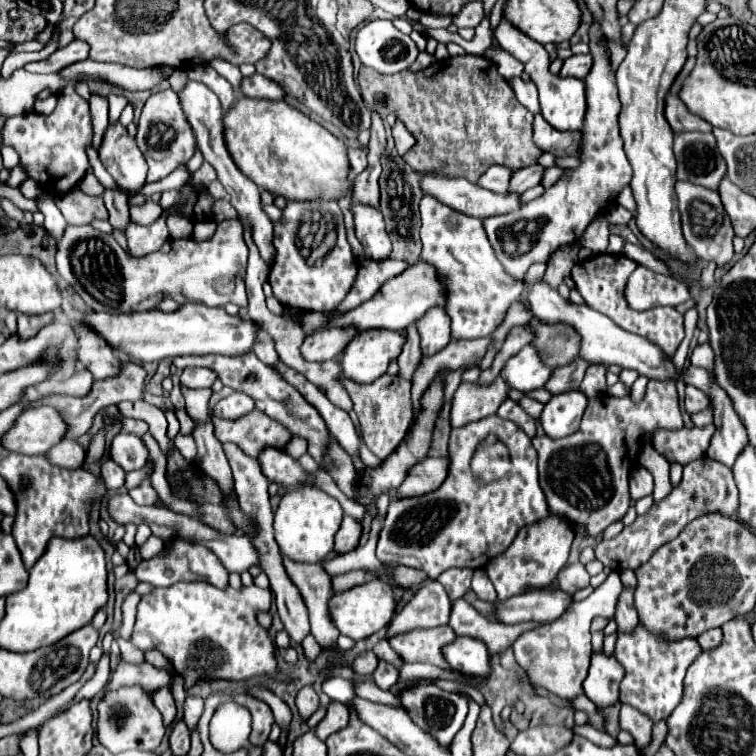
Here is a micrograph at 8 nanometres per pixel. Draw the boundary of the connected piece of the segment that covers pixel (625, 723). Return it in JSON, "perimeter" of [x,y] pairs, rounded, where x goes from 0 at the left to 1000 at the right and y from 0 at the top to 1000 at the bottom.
{"perimeter":[[[821,931],[819,960],[837,974],[843,989],[853,989],[861,981],[861,960],[864,960],[864,955],[831,931]]]}

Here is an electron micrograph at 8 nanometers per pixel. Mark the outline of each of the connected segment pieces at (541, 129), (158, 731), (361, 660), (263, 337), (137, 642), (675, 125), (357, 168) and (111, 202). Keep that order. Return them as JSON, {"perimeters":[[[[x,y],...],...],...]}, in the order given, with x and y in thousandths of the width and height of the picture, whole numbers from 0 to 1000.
{"perimeters":[[[[708,151],[705,159],[705,185],[731,206],[761,206],[766,198],[769,175],[739,175],[729,169],[716,151]]],[[[184,907],[142,915],[142,921],[131,926],[128,939],[131,939],[128,976],[149,997],[165,992],[205,992],[218,974],[218,960],[216,960],[216,950],[210,947],[210,939],[202,934],[200,923]]],[[[480,862],[478,868],[472,868],[467,873],[464,884],[467,884],[470,892],[480,892],[483,894],[483,892],[493,892],[499,878],[501,878],[501,873],[499,873],[499,868],[493,862]]],[[[344,439],[333,463],[348,480],[361,484],[369,478],[362,456],[364,454],[356,442]]],[[[237,770],[224,778],[202,778],[181,802],[181,823],[171,849],[187,862],[208,857],[242,897],[245,913],[263,899],[364,897],[369,892],[364,849],[340,825],[340,810],[353,810],[356,799],[358,780],[340,775],[290,780],[274,770]]],[[[885,124],[880,130],[880,156],[885,161],[885,167],[893,172],[893,175],[901,175],[901,172],[925,172],[925,175],[940,175],[943,167],[930,161],[925,153],[914,151],[911,143],[890,124]]],[[[464,196],[462,198],[462,217],[464,217],[467,233],[472,233],[475,228],[480,228],[485,222],[485,204],[478,196]]],[[[139,251],[136,257],[136,267],[144,278],[144,296],[157,304],[165,307],[168,296],[171,296],[171,270],[168,270],[168,259],[152,251]]]]}

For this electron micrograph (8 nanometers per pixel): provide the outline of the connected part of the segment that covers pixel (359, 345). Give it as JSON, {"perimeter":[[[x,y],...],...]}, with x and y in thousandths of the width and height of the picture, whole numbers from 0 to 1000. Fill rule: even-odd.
{"perimeter":[[[491,434],[485,439],[478,439],[448,471],[454,495],[475,508],[499,503],[512,492],[517,476],[528,474],[536,444],[536,437],[517,439]]]}

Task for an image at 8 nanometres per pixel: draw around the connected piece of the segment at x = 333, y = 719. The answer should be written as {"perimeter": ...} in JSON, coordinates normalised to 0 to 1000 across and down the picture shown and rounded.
{"perimeter":[[[438,929],[433,937],[433,944],[422,955],[417,971],[422,979],[433,979],[438,971],[459,963],[459,958],[462,958],[462,944],[459,944],[456,934],[451,929]]]}

